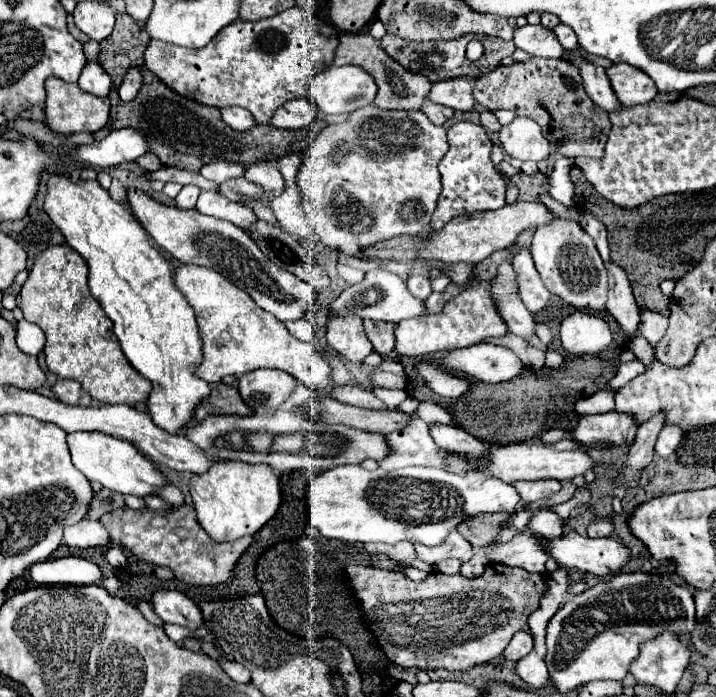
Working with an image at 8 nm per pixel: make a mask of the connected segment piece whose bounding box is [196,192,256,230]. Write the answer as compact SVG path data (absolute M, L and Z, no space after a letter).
M202 192L200 198L198 198L198 206L196 208L202 214L210 214L210 216L216 216L216 218L230 220L232 224L242 226L244 230L256 220L252 210L248 210L248 208L236 204L236 202L224 200L218 192Z

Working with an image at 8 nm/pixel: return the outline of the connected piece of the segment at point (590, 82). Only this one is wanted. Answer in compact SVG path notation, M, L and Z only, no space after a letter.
M578 50L572 52L572 62L580 70L584 90L594 100L594 104L598 104L606 112L614 112L614 110L618 110L622 106L618 102L618 98L614 96L614 90L610 88L610 82L608 82L608 76L606 76L604 68L600 68L594 62L586 60Z

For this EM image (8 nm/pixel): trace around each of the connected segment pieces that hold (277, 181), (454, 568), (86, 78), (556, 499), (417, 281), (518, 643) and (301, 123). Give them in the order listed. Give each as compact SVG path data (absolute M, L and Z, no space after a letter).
M272 162L252 164L252 166L246 170L244 178L250 180L250 182L254 182L254 184L258 184L258 186L264 190L264 194L266 194L268 200L276 198L276 196L282 194L282 190L284 190L284 178L282 178L280 170L278 170Z
M447 559L434 566L436 571L448 575L455 575L459 573L462 562L458 559Z
M92 60L84 66L84 70L78 78L78 86L84 92L90 92L94 96L102 96L106 100L108 92L112 88L112 82L110 82L110 76L100 68L100 64L96 60Z
M562 480L562 490L558 494L554 494L552 498L548 498L550 504L562 504L562 502L568 502L576 492L576 486L570 482L570 480Z
M414 274L408 278L408 288L416 298L426 300L432 294L432 286L430 286L430 278L424 274Z
M516 632L514 638L512 638L512 642L506 646L506 650L504 650L502 656L506 660L518 662L520 658L528 656L530 652L532 652L532 636L528 632Z
M300 96L278 108L270 124L276 128L298 130L298 128L308 128L316 118L318 118L318 110L314 108L314 104L310 104L306 96Z

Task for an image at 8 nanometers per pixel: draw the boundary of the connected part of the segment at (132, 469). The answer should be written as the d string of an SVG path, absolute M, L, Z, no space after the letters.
M72 432L68 434L68 448L72 454L72 464L92 482L100 482L108 490L116 490L120 494L156 494L160 486L166 486L166 478L152 466L152 462L140 454L134 444L108 436L102 432Z

